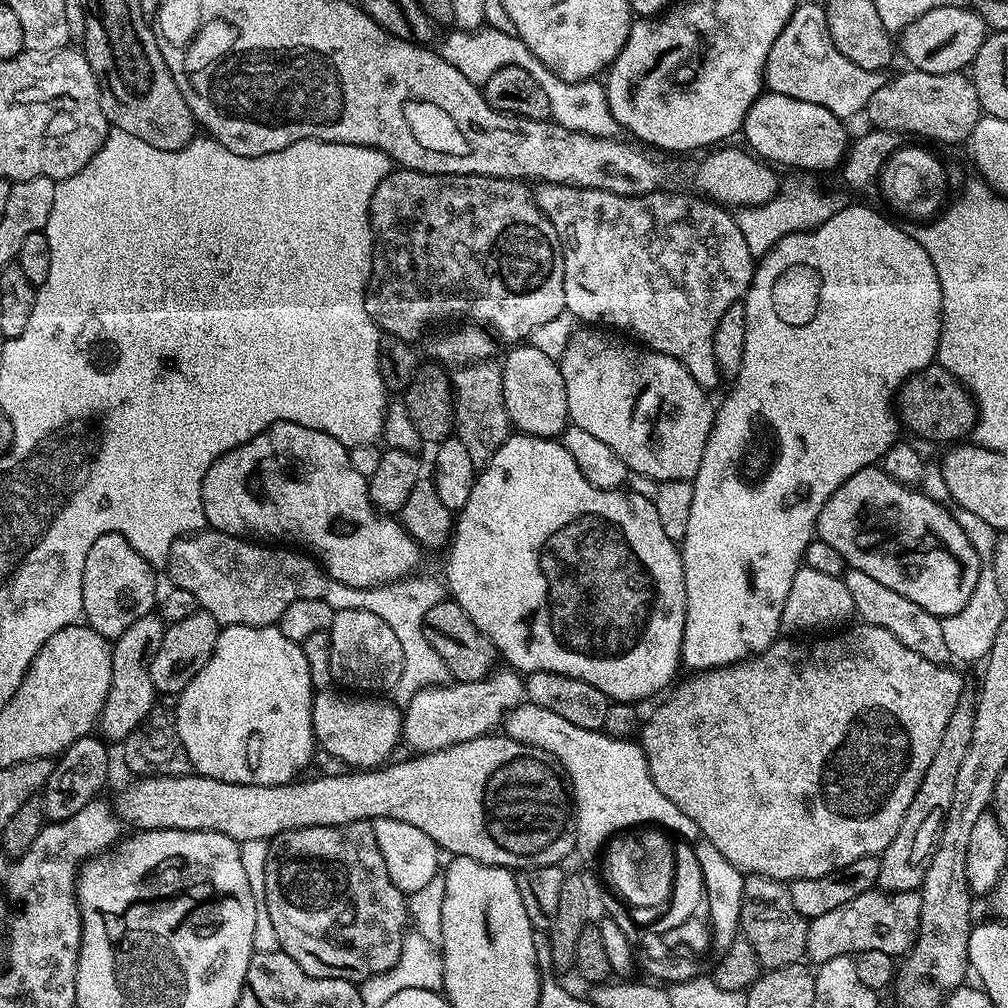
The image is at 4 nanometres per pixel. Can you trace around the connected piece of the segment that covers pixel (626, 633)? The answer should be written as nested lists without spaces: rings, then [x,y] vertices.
[[[523,434],[509,435],[507,442],[494,454],[494,458],[490,458],[490,462],[479,469],[474,486],[470,490],[470,498],[455,517],[447,552],[448,561],[444,564],[442,580],[447,591],[448,588],[452,591],[449,592],[451,599],[455,600],[458,606],[462,606],[462,610],[466,610],[466,618],[470,618],[470,622],[474,622],[474,626],[478,626],[478,630],[482,630],[482,634],[490,638],[499,659],[503,663],[505,660],[509,669],[521,674],[566,674],[570,678],[590,682],[590,686],[598,686],[598,690],[602,690],[602,694],[606,694],[612,702],[641,702],[640,700],[654,695],[655,692],[663,693],[677,679],[676,667],[679,669],[682,664],[680,651],[686,622],[686,582],[681,549],[677,541],[666,538],[662,522],[658,522],[658,510],[651,499],[639,496],[631,490],[607,492],[590,486],[590,482],[586,482],[586,478],[578,470],[578,462],[570,458],[559,439]]]

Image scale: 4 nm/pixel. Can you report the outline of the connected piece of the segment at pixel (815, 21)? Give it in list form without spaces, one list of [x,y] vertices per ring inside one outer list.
[[[820,2],[797,3],[782,34],[774,38],[774,46],[770,46],[764,67],[767,91],[786,94],[802,102],[814,102],[814,106],[826,106],[830,114],[841,118],[856,116],[859,112],[861,115],[867,109],[874,90],[884,85],[885,79],[884,72],[871,72],[862,70],[862,66],[854,66],[854,62],[834,46],[824,4]]]

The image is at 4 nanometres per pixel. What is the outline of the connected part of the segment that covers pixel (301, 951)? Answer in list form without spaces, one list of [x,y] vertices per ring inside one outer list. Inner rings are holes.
[[[355,820],[338,826],[292,828],[289,832],[279,832],[272,837],[266,854],[266,910],[270,914],[270,922],[274,922],[274,934],[278,934],[279,951],[294,958],[294,962],[298,962],[298,966],[302,966],[306,974],[314,978],[342,978],[353,982],[363,982],[369,976],[390,970],[390,966],[398,962],[406,925],[410,920],[405,893],[400,892],[394,882],[390,882],[390,874],[386,874],[386,862],[382,862],[382,850],[378,850],[378,838],[374,838],[374,830],[367,820]]]

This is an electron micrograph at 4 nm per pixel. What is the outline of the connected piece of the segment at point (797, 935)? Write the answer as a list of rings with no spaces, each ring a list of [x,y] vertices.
[[[749,875],[744,881],[744,891],[750,897],[740,908],[740,928],[743,939],[754,946],[761,969],[781,968],[801,963],[806,956],[806,930],[808,921],[790,902],[790,894],[785,885],[769,876]]]

